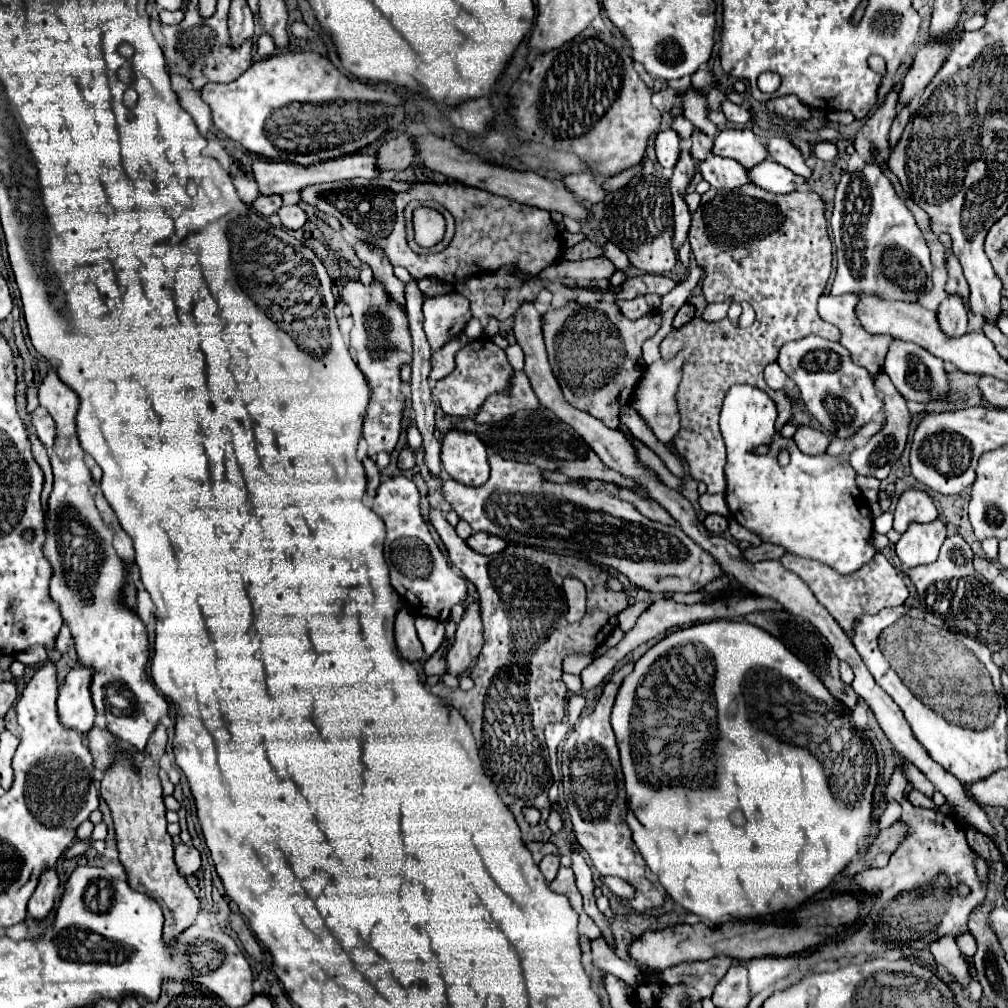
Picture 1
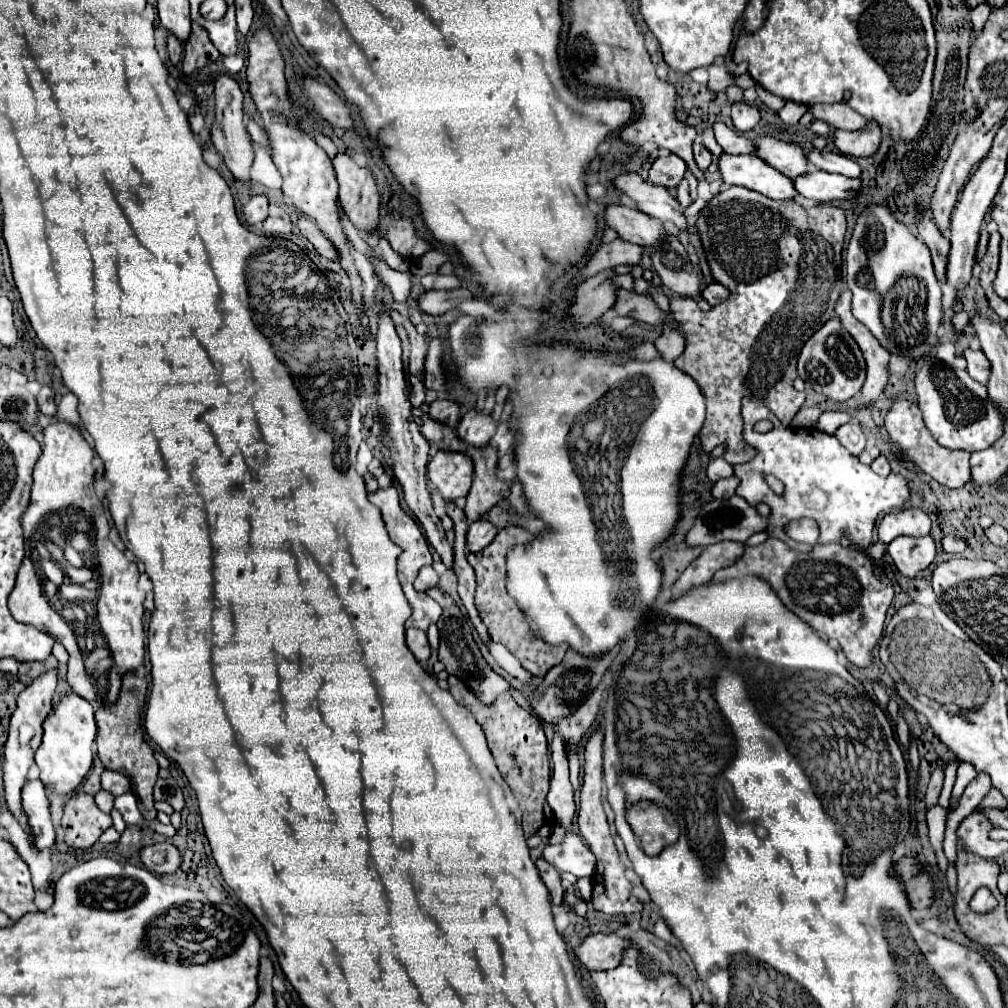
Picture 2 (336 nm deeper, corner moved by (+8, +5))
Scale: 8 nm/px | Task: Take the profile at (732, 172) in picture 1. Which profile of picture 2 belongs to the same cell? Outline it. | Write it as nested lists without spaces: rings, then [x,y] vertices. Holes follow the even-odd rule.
[[[728,155],[720,159],[720,173],[726,185],[742,185],[770,199],[796,199],[798,191],[790,177],[768,167],[758,155]]]

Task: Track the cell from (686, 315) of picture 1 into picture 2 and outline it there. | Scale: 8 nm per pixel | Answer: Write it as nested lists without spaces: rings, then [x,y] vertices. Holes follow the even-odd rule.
[[[712,283],[712,285],[708,285],[708,287],[702,291],[702,297],[704,297],[712,307],[718,305],[718,303],[722,303],[722,301],[726,301],[728,295],[730,295],[730,291],[728,291],[724,285],[720,285],[720,283]]]

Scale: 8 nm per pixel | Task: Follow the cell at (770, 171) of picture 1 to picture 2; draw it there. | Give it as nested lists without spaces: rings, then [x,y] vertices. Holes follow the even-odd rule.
[[[812,171],[812,175],[800,175],[794,179],[794,185],[800,195],[820,201],[820,203],[830,203],[830,201],[842,201],[842,199],[852,199],[856,191],[860,189],[860,179],[850,179],[844,175],[834,175],[834,173],[824,173],[824,171]]]

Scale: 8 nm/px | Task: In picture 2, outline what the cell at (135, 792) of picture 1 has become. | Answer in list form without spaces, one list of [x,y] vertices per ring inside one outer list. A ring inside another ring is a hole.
[[[130,671],[122,677],[122,689],[120,689],[120,699],[108,707],[100,707],[96,711],[96,723],[98,723],[98,737],[96,737],[96,747],[98,755],[104,763],[106,769],[122,771],[126,777],[132,779],[134,793],[140,803],[140,811],[146,819],[156,817],[154,809],[154,799],[152,799],[152,787],[158,779],[158,761],[154,757],[154,749],[148,745],[144,739],[144,729],[142,729],[142,709],[146,701],[146,681],[140,677],[136,671]]]

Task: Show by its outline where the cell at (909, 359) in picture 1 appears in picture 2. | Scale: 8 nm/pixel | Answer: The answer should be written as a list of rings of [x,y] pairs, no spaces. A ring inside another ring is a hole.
[[[928,361],[916,375],[916,391],[924,423],[942,447],[974,453],[988,449],[1004,433],[1006,413],[988,397],[986,387],[968,375],[968,371]]]

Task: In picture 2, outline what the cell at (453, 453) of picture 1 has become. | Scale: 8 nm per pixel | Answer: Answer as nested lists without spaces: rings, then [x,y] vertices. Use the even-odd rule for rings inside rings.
[[[438,451],[428,463],[428,477],[442,495],[442,499],[448,503],[454,503],[456,499],[468,495],[472,475],[474,475],[472,459],[462,453]]]

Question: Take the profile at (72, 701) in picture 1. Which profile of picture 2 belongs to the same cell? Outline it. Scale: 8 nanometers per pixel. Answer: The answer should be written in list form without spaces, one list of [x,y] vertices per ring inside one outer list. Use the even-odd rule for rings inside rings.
[[[76,693],[64,697],[54,709],[54,713],[50,713],[44,721],[42,745],[36,751],[36,765],[40,769],[40,781],[48,785],[52,793],[60,797],[68,797],[92,769],[94,739],[96,739],[96,721],[94,721],[92,705],[84,701],[82,697],[78,697]]]

